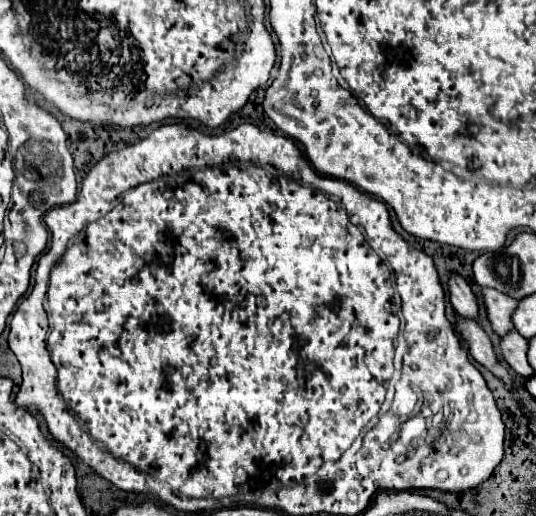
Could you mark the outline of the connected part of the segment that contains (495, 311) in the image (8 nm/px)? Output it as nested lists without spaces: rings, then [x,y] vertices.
[[[482,288],[482,294],[484,294],[484,304],[488,310],[488,320],[490,320],[492,328],[500,336],[506,336],[514,328],[512,314],[518,306],[518,300],[506,296],[498,290],[492,290],[492,288]]]

